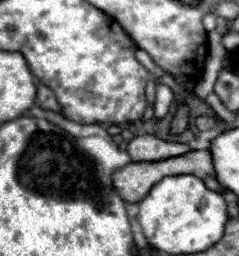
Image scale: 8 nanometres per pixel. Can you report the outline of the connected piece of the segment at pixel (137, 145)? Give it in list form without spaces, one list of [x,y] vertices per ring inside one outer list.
[[[140,135],[140,137],[132,137],[126,151],[134,163],[142,163],[142,161],[156,163],[156,159],[170,159],[172,155],[184,155],[184,151],[192,151],[192,149],[184,143],[170,143],[154,135]]]

